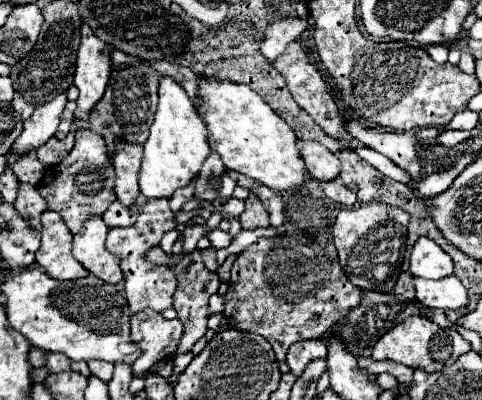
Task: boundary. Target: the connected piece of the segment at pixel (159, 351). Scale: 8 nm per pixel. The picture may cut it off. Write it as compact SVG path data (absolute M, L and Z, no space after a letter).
M153 309L139 311L131 317L131 339L143 349L141 359L133 363L133 375L141 377L157 361L173 357L183 335L179 319L165 319Z

